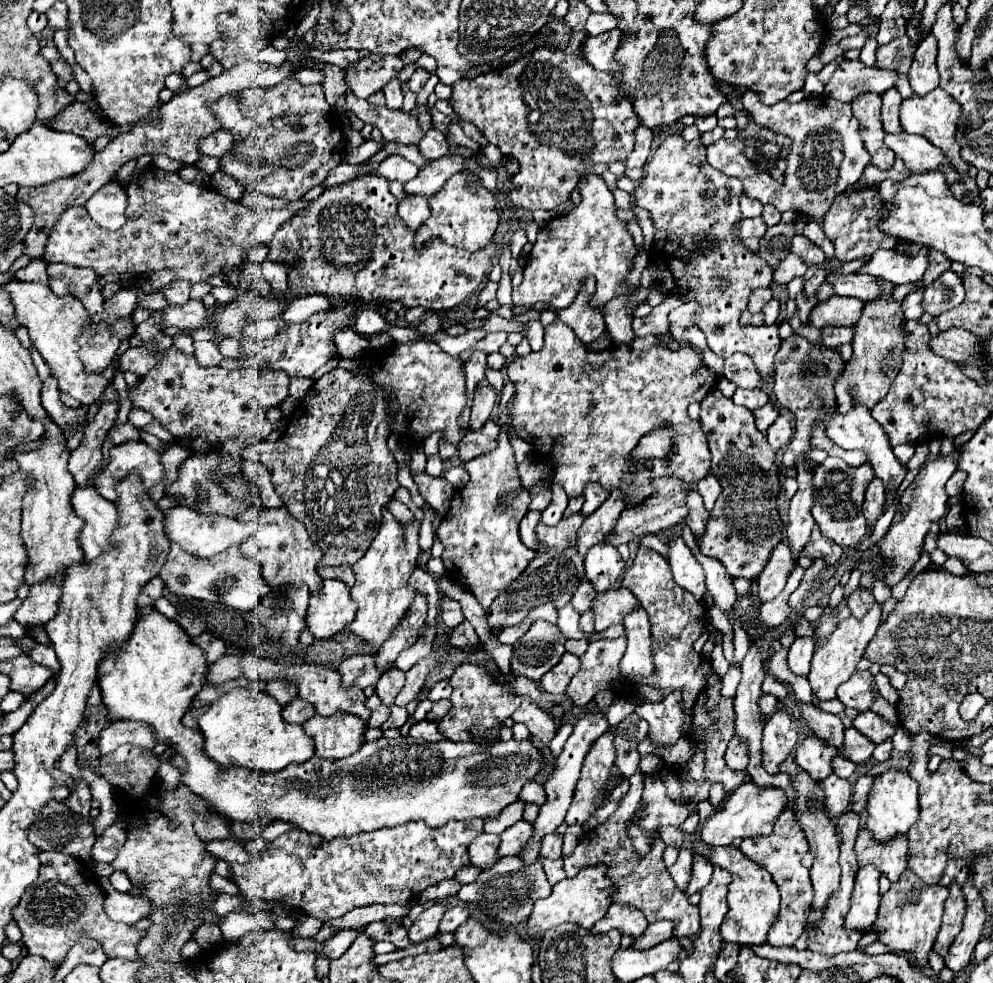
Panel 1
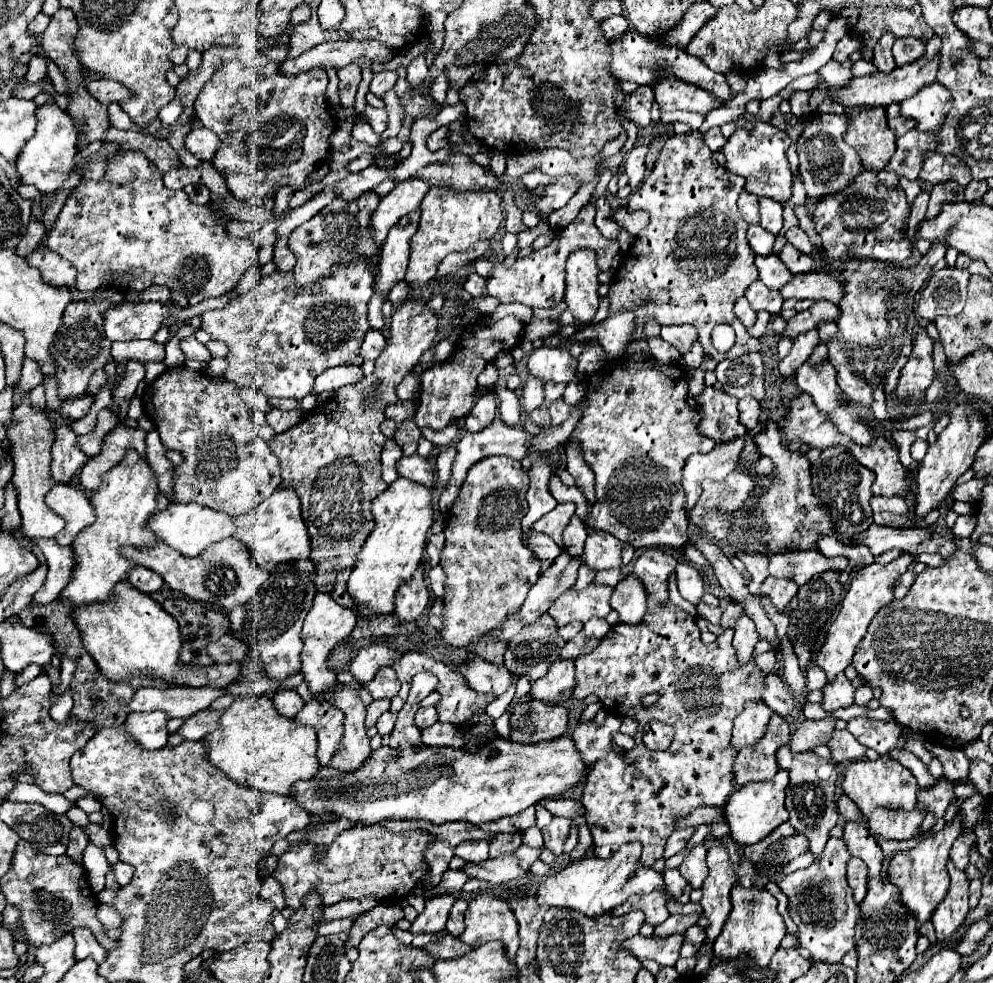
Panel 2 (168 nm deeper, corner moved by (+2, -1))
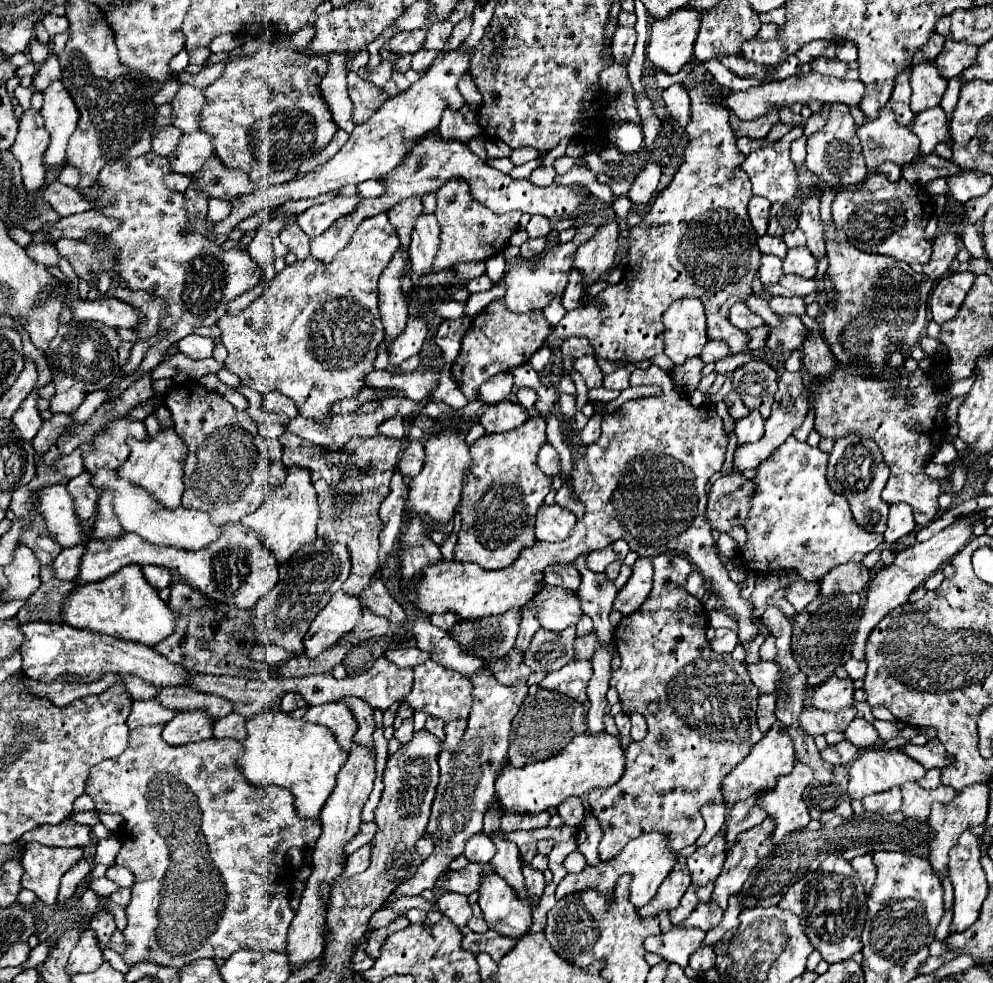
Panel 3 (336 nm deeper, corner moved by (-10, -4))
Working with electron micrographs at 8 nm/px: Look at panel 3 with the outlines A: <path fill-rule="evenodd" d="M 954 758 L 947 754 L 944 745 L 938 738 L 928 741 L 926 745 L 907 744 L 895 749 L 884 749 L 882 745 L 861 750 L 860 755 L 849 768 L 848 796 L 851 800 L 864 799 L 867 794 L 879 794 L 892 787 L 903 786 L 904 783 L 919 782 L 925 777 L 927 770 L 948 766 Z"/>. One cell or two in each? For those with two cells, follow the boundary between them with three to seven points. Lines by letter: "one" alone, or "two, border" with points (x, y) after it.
A: two, border (900, 749), (919, 762), (926, 770)

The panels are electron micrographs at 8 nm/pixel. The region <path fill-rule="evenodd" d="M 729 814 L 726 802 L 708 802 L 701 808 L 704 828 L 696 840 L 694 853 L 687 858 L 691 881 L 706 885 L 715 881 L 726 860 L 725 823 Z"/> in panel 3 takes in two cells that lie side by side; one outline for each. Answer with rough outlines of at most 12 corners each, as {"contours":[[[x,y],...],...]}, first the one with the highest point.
{"contours":[[[708,802],[701,808],[704,828],[696,848],[724,831],[726,802]],[[723,831],[687,858],[692,882],[717,879],[726,860]]]}

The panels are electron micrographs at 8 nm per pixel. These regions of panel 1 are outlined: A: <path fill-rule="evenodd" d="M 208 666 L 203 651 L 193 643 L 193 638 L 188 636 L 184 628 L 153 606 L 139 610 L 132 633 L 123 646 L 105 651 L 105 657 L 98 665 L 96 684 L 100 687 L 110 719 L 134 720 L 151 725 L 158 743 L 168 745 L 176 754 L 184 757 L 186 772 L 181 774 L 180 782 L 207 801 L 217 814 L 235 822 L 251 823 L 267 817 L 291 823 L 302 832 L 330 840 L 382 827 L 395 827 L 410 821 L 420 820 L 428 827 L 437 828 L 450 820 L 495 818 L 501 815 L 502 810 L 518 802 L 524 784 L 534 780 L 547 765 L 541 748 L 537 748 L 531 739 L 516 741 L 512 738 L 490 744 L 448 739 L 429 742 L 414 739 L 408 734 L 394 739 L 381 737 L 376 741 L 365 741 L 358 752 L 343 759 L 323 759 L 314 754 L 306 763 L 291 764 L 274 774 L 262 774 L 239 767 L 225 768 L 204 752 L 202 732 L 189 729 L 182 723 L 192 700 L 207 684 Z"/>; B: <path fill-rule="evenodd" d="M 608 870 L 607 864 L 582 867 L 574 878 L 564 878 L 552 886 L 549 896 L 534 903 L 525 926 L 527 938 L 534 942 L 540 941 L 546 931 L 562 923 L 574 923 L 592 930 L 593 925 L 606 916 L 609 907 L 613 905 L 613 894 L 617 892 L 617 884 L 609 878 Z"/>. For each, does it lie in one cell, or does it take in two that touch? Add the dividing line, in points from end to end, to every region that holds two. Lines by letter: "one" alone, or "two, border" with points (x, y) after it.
A: one
B: one

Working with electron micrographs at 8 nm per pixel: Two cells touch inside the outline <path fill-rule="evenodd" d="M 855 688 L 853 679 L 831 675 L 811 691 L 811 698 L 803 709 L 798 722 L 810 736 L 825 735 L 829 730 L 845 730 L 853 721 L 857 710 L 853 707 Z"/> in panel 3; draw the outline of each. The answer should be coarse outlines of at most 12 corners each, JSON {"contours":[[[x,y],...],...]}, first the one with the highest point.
{"contours":[[[831,675],[808,705],[837,712],[853,707],[853,679]],[[807,704],[798,716],[810,736],[845,730],[854,707],[829,712]]]}

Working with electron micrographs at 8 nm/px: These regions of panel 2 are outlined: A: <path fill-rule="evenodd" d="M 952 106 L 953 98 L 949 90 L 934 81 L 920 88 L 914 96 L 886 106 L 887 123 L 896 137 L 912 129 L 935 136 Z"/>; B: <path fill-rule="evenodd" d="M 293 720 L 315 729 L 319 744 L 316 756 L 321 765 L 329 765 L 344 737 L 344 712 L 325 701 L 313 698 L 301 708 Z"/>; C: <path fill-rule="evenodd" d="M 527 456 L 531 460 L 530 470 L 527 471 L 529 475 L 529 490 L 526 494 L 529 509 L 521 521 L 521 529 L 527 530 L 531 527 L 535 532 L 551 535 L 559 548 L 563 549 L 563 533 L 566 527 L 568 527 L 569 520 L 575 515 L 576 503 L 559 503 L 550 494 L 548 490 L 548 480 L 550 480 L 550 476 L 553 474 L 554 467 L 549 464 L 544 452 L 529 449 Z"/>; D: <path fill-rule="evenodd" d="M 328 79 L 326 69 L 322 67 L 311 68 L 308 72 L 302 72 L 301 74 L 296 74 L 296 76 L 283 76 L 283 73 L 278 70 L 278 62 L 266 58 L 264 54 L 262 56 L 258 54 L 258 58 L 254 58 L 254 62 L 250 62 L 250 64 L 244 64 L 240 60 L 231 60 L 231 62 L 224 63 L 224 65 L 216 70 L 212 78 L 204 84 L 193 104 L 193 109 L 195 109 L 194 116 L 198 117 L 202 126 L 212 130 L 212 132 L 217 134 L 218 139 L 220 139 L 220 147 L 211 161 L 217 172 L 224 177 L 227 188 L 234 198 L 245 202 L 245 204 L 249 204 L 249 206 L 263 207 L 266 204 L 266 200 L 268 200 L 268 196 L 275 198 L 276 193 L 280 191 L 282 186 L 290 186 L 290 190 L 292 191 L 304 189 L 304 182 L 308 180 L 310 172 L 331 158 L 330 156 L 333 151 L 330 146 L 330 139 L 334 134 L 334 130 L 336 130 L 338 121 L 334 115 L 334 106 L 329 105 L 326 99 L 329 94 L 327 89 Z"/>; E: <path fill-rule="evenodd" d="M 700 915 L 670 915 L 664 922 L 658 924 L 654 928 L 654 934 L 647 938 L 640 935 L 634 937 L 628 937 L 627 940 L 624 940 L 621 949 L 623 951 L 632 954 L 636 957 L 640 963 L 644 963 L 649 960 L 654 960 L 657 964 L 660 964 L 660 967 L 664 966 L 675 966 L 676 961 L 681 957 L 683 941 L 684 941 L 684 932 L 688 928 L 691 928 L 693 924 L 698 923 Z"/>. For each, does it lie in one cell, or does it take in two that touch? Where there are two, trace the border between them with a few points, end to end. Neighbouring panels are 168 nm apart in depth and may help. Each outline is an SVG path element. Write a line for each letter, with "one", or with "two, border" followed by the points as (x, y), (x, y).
A: two, border (899, 103), (900, 112), (914, 122), (913, 128)
B: one
C: two, border (559, 503), (545, 514), (531, 527)
D: one
E: two, border (683, 934), (672, 933), (666, 937), (652, 936)

